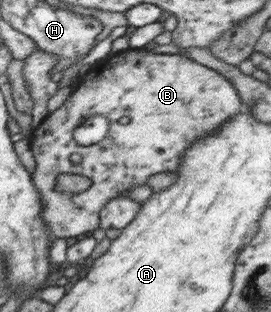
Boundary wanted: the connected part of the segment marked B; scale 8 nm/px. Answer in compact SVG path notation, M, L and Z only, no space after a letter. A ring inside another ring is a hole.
M130 48L98 60L86 74L79 76L77 87L73 88L64 105L49 113L30 135L29 145L36 160L33 183L41 193L41 208L45 210L41 216L45 217L45 223L50 225L52 234L62 234L70 241L90 234L99 228L99 212L109 200L123 196L122 192L130 190L131 186L147 184L154 174L176 173L189 144L219 130L229 118L241 111L243 105L234 85L226 77L216 69L210 69L184 55ZM97 114L109 120L106 136L90 146L78 144L74 131ZM66 173L86 176L92 180L92 185L78 194L57 190L57 176Z

